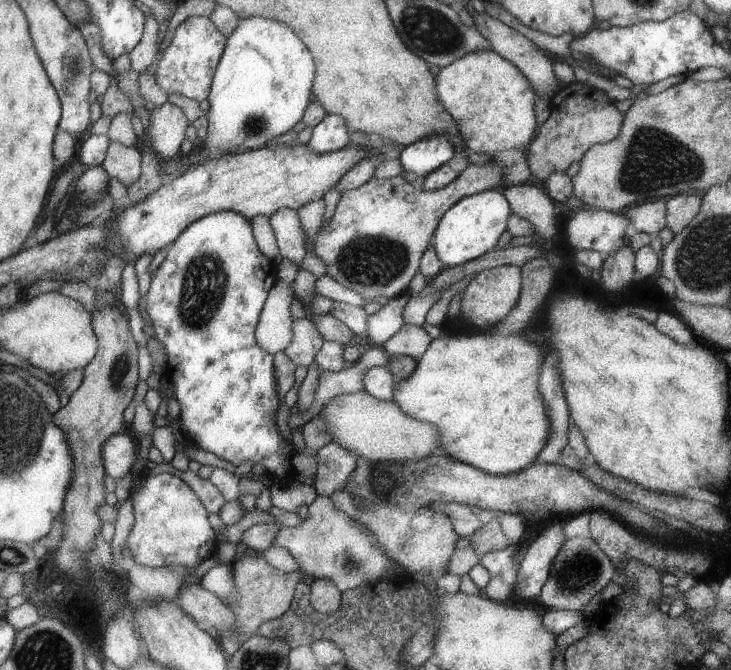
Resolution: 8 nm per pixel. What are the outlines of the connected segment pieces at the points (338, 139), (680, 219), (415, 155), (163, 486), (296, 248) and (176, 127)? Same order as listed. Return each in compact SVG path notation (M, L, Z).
M327 114L324 120L314 127L312 136L307 142L312 152L324 154L324 152L335 151L348 145L350 134L346 120L338 114Z
M700 193L675 194L668 198L668 228L678 234L688 227L700 211Z
M428 136L405 147L399 157L404 175L414 174L418 178L428 176L439 166L448 162L455 152L452 138L446 136Z
M168 472L146 475L143 480L131 497L135 521L125 544L134 558L132 562L150 568L196 568L202 560L208 560L214 554L216 538L208 522L208 510L194 490Z
M282 208L270 217L277 245L284 259L290 259L299 268L307 254L304 245L304 230L296 209Z
M168 101L151 112L148 135L144 133L140 141L147 139L158 158L171 159L180 153L180 146L187 136L188 118L180 107Z

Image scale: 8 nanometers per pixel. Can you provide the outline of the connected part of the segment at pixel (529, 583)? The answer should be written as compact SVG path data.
M565 521L552 524L530 544L528 552L518 565L518 574L513 584L515 600L532 600L534 596L539 595L548 580L552 560L566 542L563 534L565 526Z

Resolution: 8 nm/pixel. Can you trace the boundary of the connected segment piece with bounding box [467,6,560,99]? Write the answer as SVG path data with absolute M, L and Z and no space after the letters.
M469 6L467 8L470 10L475 26L481 32L482 36L489 41L490 47L499 53L500 56L512 61L512 64L517 65L522 70L523 75L532 82L535 92L538 93L540 97L552 99L552 96L558 92L560 86L558 86L559 79L552 69L555 62L552 62L552 60L548 58L548 53L537 47L526 36L516 31L516 29L508 27L508 25L491 17L488 13L476 12Z

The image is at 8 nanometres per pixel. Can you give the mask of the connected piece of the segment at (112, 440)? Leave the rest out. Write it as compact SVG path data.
M128 434L108 436L107 442L103 444L104 468L114 479L122 478L131 472L137 452L138 443Z

